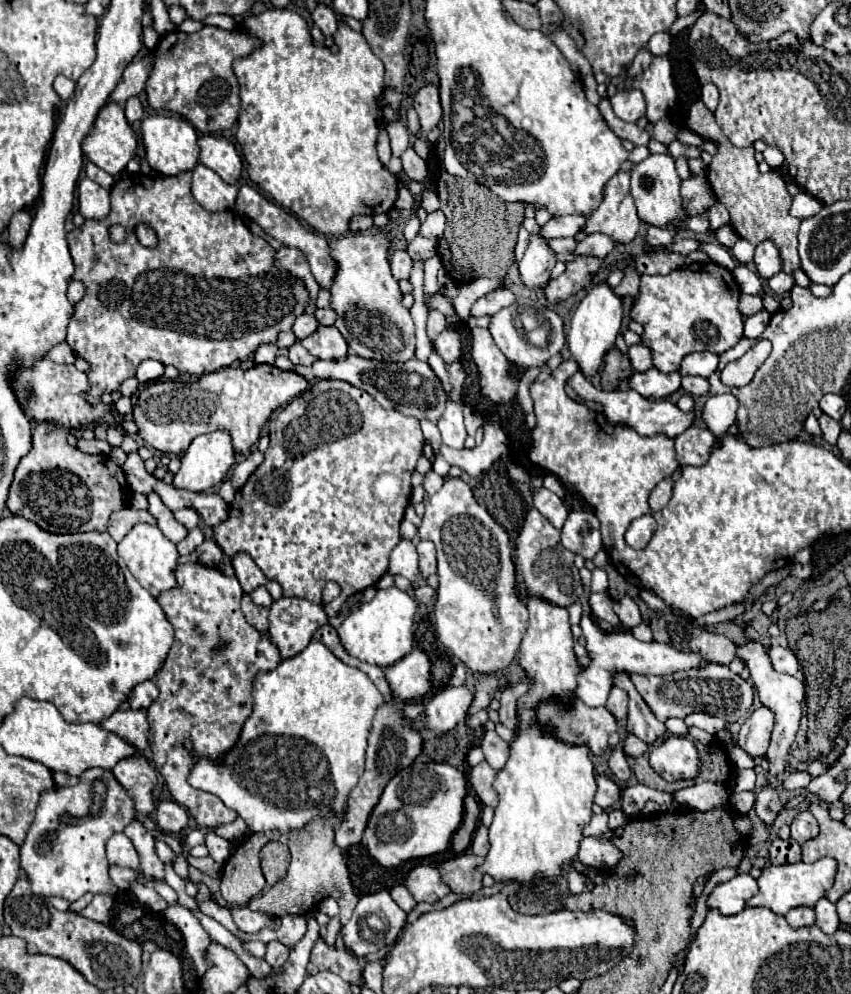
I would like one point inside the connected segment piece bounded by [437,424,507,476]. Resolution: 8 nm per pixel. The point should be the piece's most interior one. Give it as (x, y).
(475, 461)

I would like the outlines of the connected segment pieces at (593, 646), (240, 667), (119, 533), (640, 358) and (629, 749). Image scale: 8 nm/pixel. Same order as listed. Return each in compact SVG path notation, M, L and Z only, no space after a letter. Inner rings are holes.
M590 615L581 618L583 636L587 638L587 652L591 656L591 666L579 672L577 676L577 698L585 702L591 708L605 706L605 700L609 696L609 690L613 688L611 676L613 672L637 672L637 674L657 674L657 676L669 676L677 670L691 670L691 668L705 668L707 660L701 652L681 652L669 644L663 642L639 642L633 638L629 630L615 630L611 634L605 634L599 626L595 626Z
M201 562L177 564L175 578L177 578L177 586L157 596L159 606L165 610L169 622L175 628L175 642L167 654L163 668L157 674L159 696L157 700L153 700L153 704L147 710L149 746L155 768L165 778L165 784L173 794L173 798L189 810L189 814L197 820L201 828L205 826L215 828L217 824L233 822L237 814L233 814L233 810L229 810L219 798L205 794L187 782L187 774L193 766L193 754L205 754L207 758L219 762L221 754L225 754L225 750L229 750L229 746L237 742L237 734L241 732L241 726L245 724L245 718L249 716L249 710L253 706L253 698L251 698L253 678L257 672L273 670L281 662L281 654L267 634L257 632L251 624L247 624L241 610L241 598L245 592L237 578L227 578L217 568L207 568ZM185 738L191 738L195 748L193 754L185 754L183 748Z
M123 508L119 512L113 512L107 524L107 532L115 542L121 542L123 536L131 530L133 524L137 522L149 522L155 524L155 518L147 510L133 510L133 508Z
M643 342L629 346L627 354L629 354L633 370L637 370L637 372L647 372L653 366L653 350Z
M627 734L625 740L623 740L623 750L625 750L627 756L637 758L637 756L641 756L643 752L647 752L647 744L645 744L641 738L637 738L635 734Z

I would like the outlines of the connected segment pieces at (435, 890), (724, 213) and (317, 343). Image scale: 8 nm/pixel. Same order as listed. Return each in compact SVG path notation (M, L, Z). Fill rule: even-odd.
M425 864L409 872L407 886L417 902L437 902L451 892L449 886L441 880L439 870L435 866L425 866Z
M715 202L711 208L709 208L709 222L711 222L711 230L723 226L723 224L729 224L729 210L721 204L721 202Z
M319 326L301 344L319 360L341 360L347 356L347 342L335 326Z

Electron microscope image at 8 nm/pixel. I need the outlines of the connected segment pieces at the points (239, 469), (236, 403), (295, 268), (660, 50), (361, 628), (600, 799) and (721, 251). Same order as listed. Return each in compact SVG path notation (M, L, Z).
M253 450L251 454L247 454L245 458L241 458L241 460L235 464L233 476L231 476L231 484L233 484L235 490L239 490L239 488L247 482L247 478L249 478L251 472L263 462L263 458L265 458L265 454L263 454L261 450Z
M257 364L249 370L229 366L203 374L197 382L151 382L137 392L131 414L139 428L137 434L161 452L183 454L195 436L213 430L229 430L235 450L247 452L259 440L269 416L307 388L309 382L301 374L283 372L273 364Z
M281 248L277 250L277 266L289 270L295 278L303 280L303 283L307 286L310 294L310 299L316 301L319 292L319 285L311 276L311 270L309 270L309 262L305 258L305 254L299 250L299 248Z
M657 32L647 42L647 48L651 54L667 54L669 46L671 46L671 38L667 32Z
M391 586L387 590L377 590L371 602L363 602L355 612L343 618L341 626L337 628L337 634L341 638L343 648L351 656L359 658L361 662L369 662L385 668L411 652L415 610L417 610L415 600L397 586Z
M597 776L597 794L595 794L595 804L601 808L611 808L615 802L621 800L621 786L611 780L609 776Z
M703 244L701 250L703 250L713 262L717 262L719 266L725 266L727 270L733 270L733 268L737 266L737 262L733 262L733 258L729 256L729 252L727 252L723 246L719 246L719 244Z

